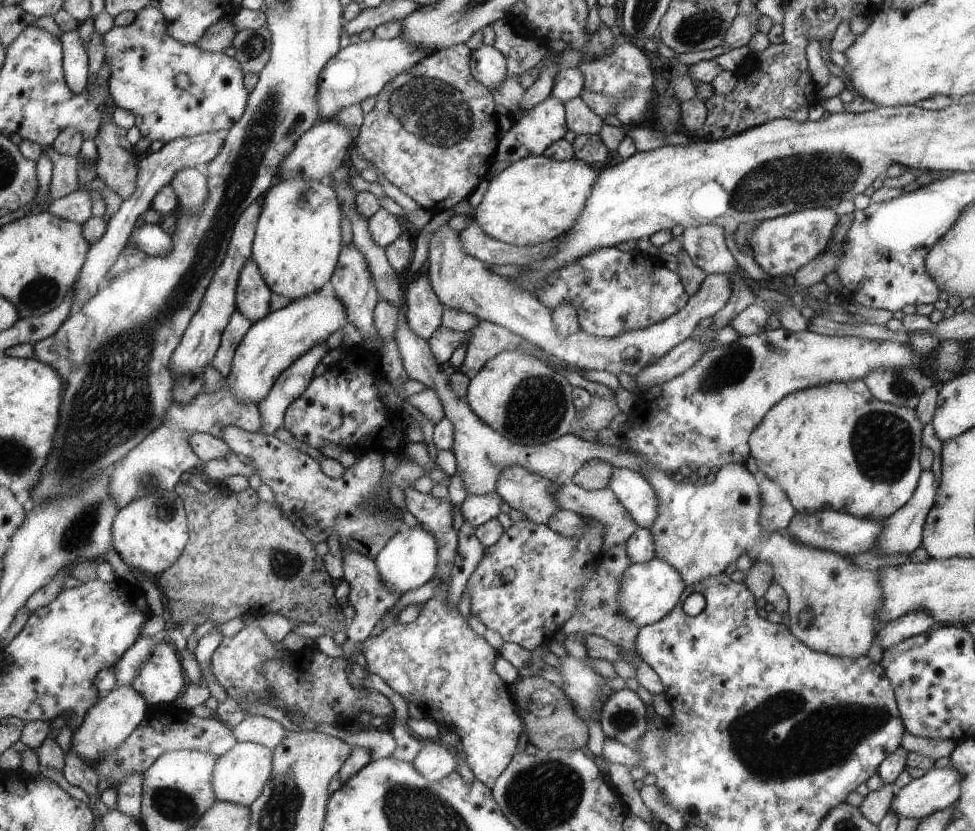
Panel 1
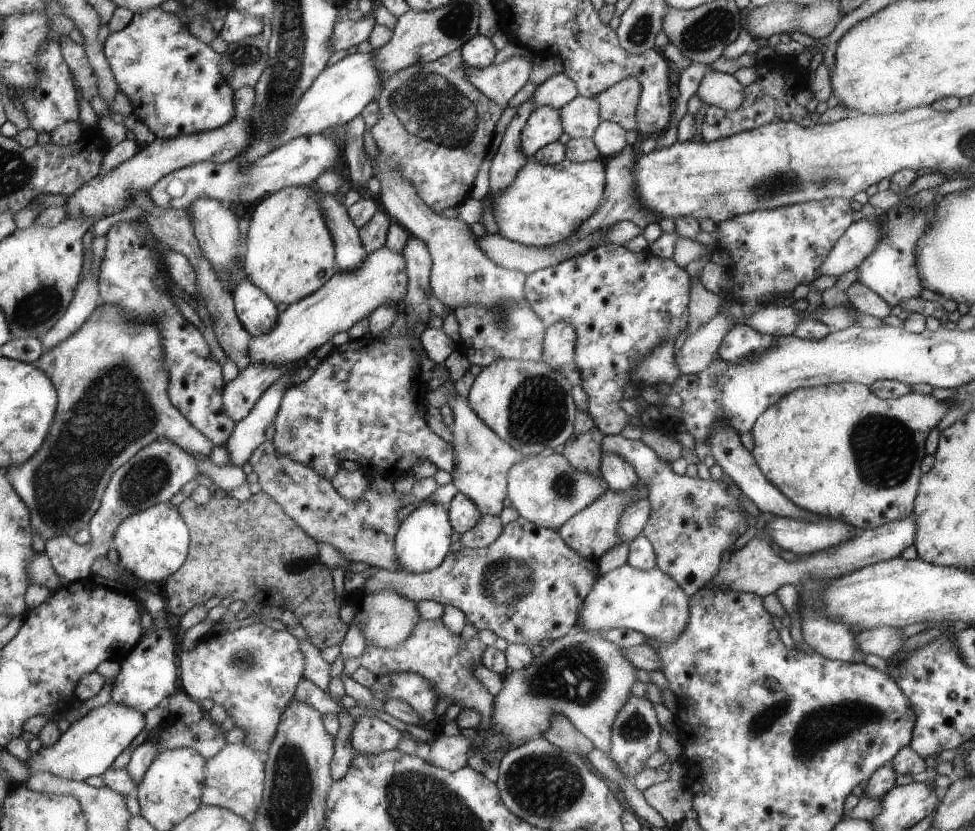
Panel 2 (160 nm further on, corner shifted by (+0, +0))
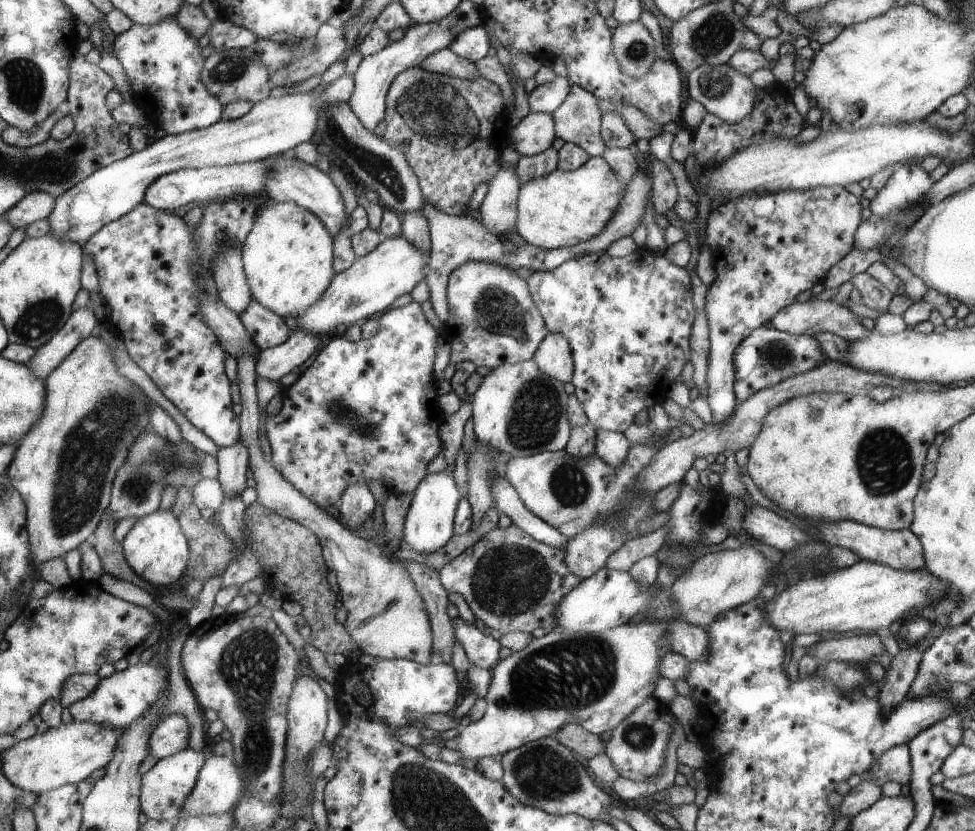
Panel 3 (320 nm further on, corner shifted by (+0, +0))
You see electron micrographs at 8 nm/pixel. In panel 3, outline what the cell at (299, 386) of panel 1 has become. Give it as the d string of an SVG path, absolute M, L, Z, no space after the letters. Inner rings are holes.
M243 438L233 446L220 448L217 461L221 468L218 480L223 484L227 498L243 497L249 480L247 472L251 466L251 454Z

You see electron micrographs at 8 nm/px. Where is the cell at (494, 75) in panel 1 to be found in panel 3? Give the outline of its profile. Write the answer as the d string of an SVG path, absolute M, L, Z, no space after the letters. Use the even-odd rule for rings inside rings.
M484 25L477 28L469 28L461 36L457 36L457 40L453 42L449 48L459 54L459 56L474 61L475 63L486 58L491 50L490 34Z

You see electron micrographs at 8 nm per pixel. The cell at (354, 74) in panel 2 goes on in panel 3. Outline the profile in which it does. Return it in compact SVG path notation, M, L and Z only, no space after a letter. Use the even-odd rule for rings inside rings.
M345 72L337 80L324 86L318 93L313 95L312 90L297 94L285 95L282 98L270 98L255 103L253 109L242 118L236 120L223 120L209 126L209 128L185 132L182 134L167 134L157 140L151 140L147 148L127 156L124 160L113 162L110 166L97 170L92 176L81 180L80 184L71 188L65 195L57 197L55 210L49 216L52 234L61 240L71 240L85 245L102 227L112 224L115 220L132 212L139 204L145 203L146 192L152 187L153 182L162 175L182 169L199 169L213 166L235 165L267 159L277 154L286 153L303 142L315 142L319 135L319 123L321 112L329 104L337 102L349 102L356 91L356 74Z

